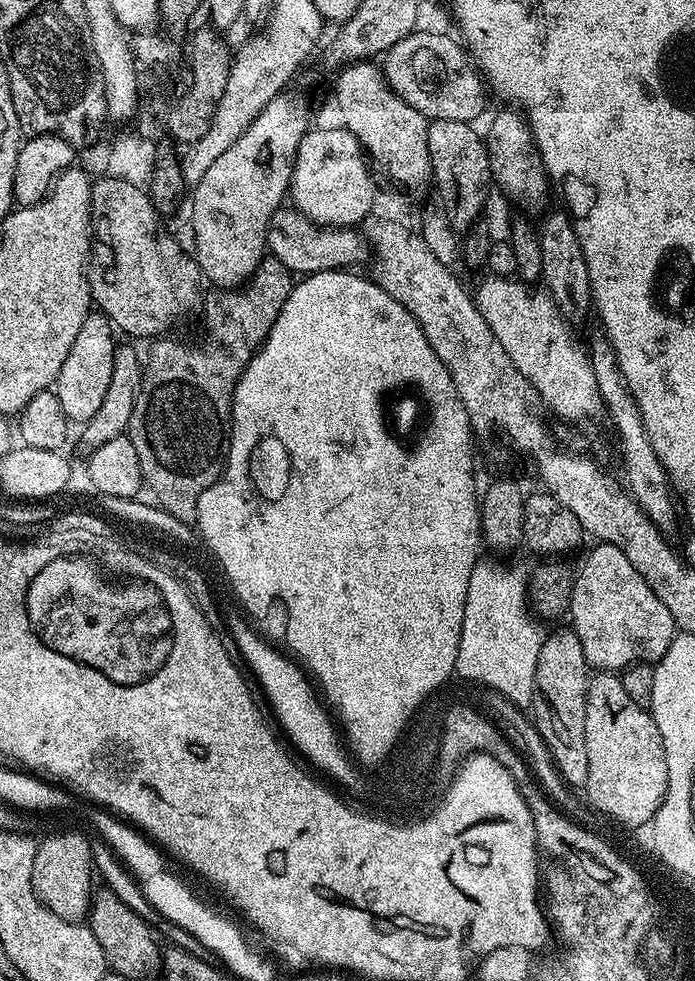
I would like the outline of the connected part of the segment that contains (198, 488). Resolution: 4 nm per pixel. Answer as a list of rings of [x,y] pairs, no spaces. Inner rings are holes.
[[[265,259],[246,286],[235,290],[212,290],[209,296],[207,293],[203,297],[204,333],[197,344],[188,340],[164,340],[168,338],[151,341],[152,349],[148,356],[146,352],[140,393],[136,396],[126,434],[130,442],[134,442],[134,450],[138,450],[138,466],[142,466],[147,491],[152,491],[156,495],[155,503],[174,518],[195,521],[198,498],[223,474],[228,439],[232,436],[232,395],[236,384],[274,326],[293,287],[293,273],[287,271],[282,262]]]

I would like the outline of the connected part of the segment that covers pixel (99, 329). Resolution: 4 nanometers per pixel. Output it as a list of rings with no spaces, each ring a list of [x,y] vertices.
[[[89,314],[86,322],[82,322],[82,330],[78,330],[78,338],[74,338],[74,346],[70,346],[70,354],[66,354],[66,362],[62,362],[62,370],[58,370],[54,391],[69,421],[86,422],[94,418],[98,406],[102,406],[102,398],[106,398],[106,390],[114,374],[114,358],[118,347],[112,332],[114,325],[107,316]]]

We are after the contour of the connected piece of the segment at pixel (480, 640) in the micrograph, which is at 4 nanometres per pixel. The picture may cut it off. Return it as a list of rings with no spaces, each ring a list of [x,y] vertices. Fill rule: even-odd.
[[[477,559],[474,570],[470,574],[470,586],[466,590],[466,606],[464,607],[464,617],[462,618],[462,638],[458,642],[458,658],[456,659],[457,677],[464,680],[473,680],[476,684],[485,684],[488,688],[493,688],[496,692],[501,692],[512,704],[517,704],[517,709],[524,710],[531,700],[534,700],[536,692],[536,667],[538,666],[538,650],[544,645],[545,633],[540,632],[541,621],[534,615],[528,602],[528,579],[526,572],[520,568],[499,568],[492,560]]]

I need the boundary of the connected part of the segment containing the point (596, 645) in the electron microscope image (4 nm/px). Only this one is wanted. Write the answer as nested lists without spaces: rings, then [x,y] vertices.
[[[597,543],[595,547],[575,573],[570,605],[570,626],[578,634],[578,642],[582,642],[582,650],[589,665],[593,669],[616,674],[631,664],[661,660],[670,650],[670,642],[678,634],[674,618],[670,618],[670,610],[662,606],[658,594],[646,586],[646,578],[634,570],[634,562],[630,562],[630,558],[626,558],[618,546]]]

